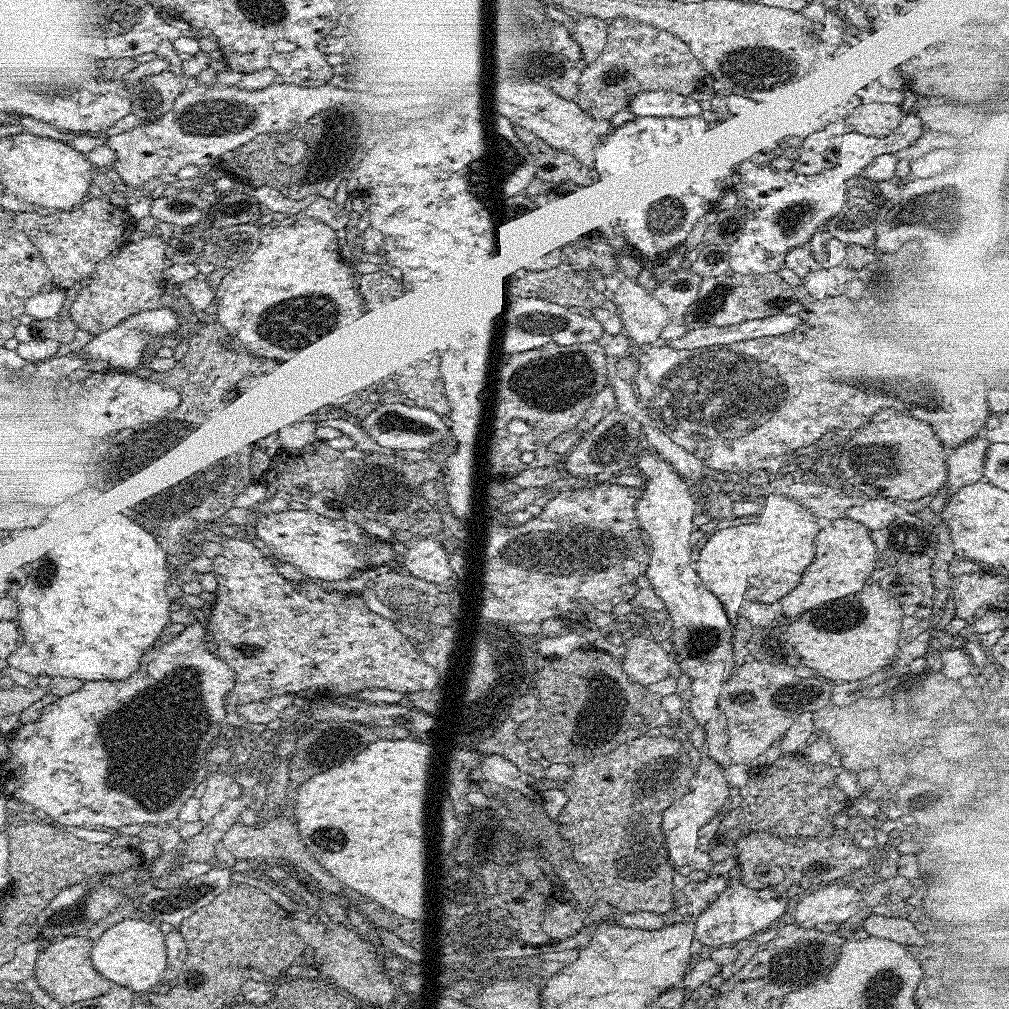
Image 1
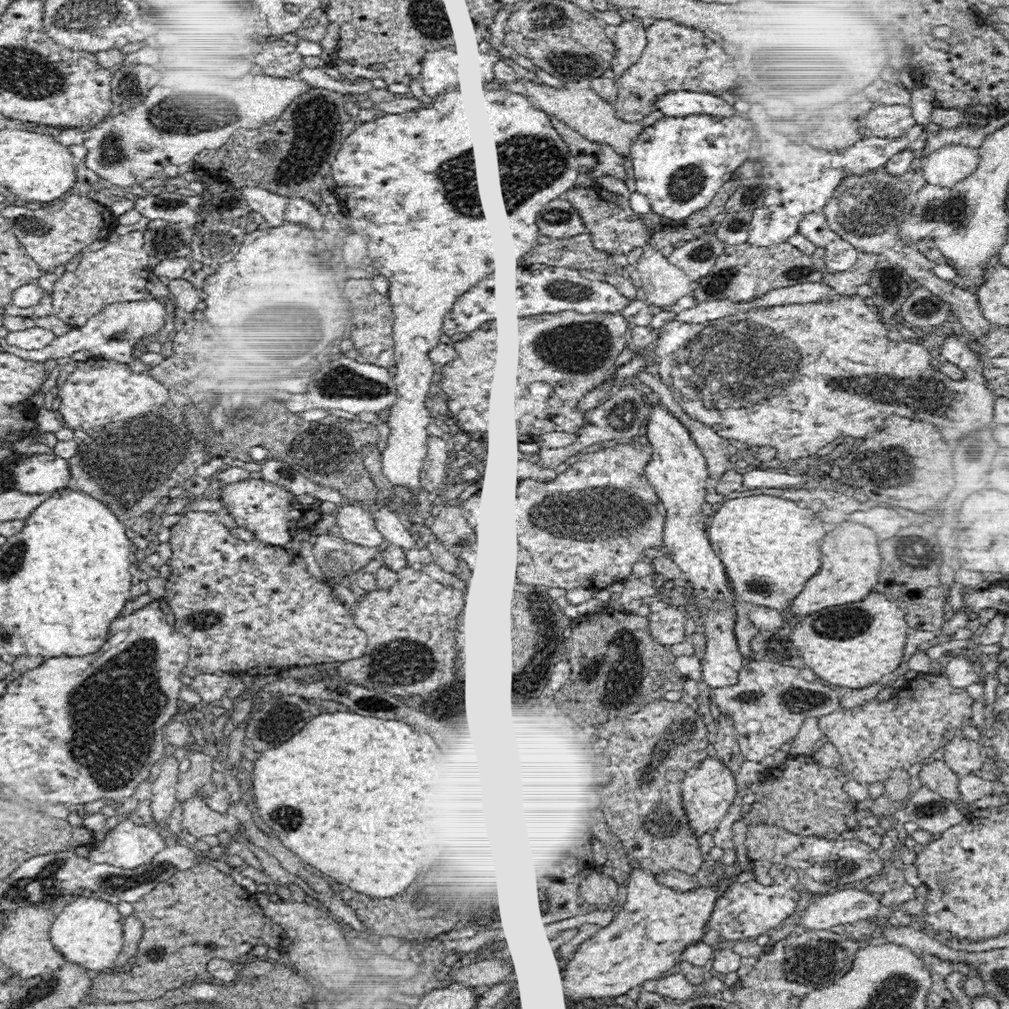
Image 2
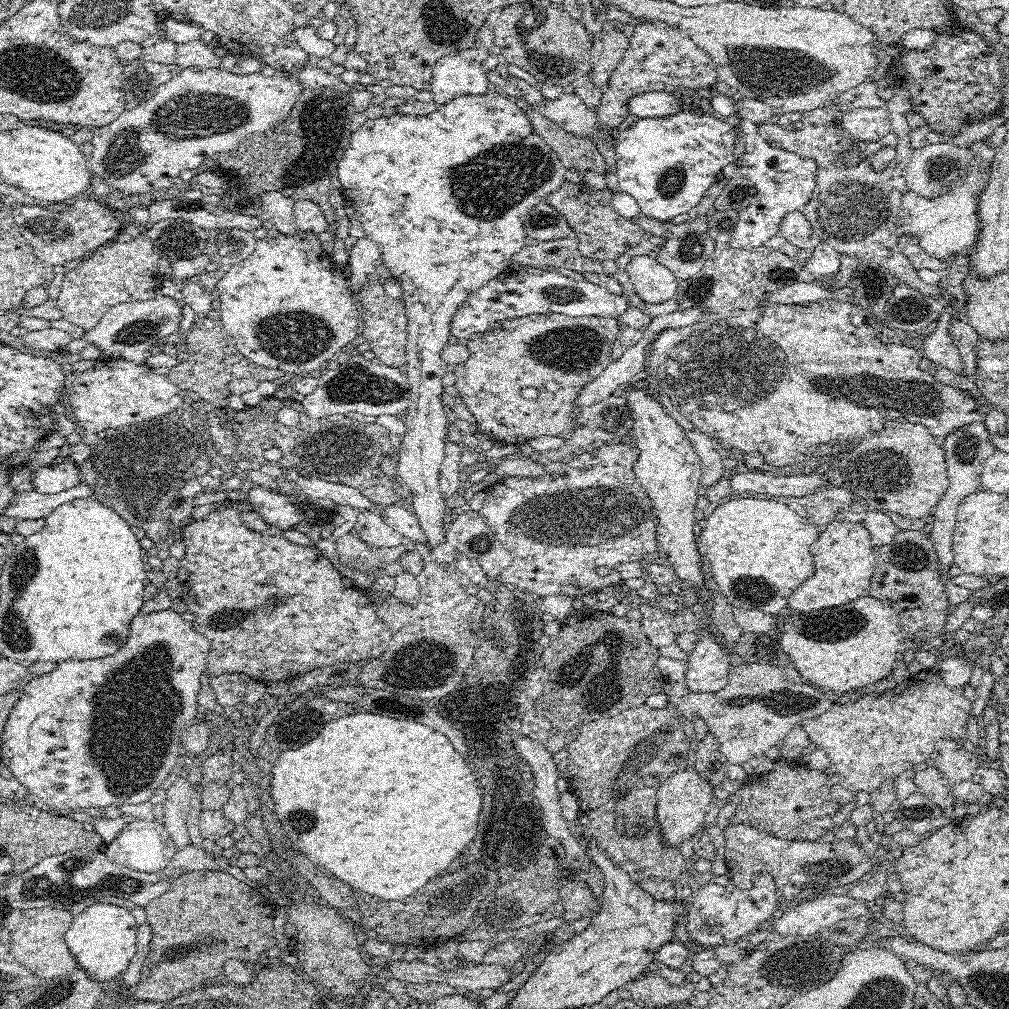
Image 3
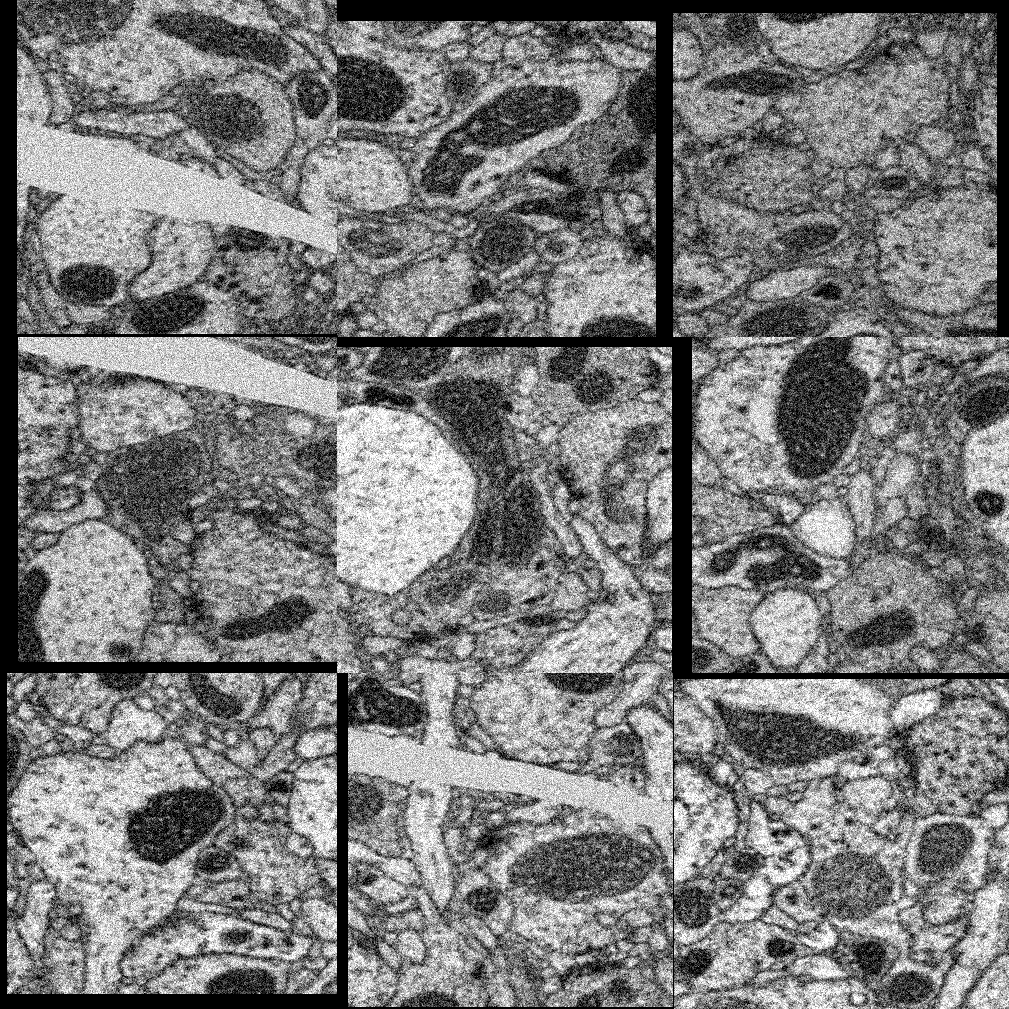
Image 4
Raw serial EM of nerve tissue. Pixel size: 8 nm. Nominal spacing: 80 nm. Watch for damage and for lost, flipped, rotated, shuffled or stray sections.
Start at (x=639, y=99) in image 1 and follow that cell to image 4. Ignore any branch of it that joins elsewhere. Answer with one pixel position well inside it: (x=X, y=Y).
(x=314, y=744)

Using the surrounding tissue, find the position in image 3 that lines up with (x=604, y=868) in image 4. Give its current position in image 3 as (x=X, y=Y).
(x=597, y=519)

